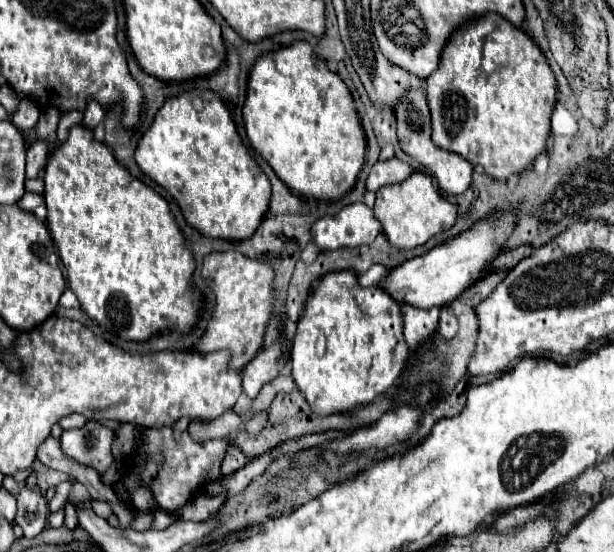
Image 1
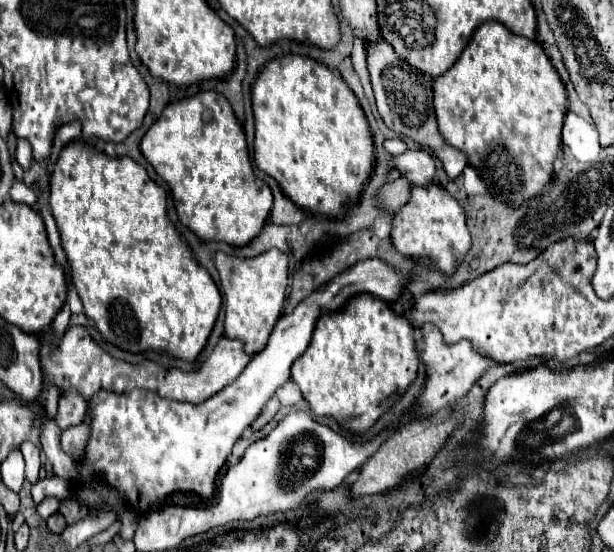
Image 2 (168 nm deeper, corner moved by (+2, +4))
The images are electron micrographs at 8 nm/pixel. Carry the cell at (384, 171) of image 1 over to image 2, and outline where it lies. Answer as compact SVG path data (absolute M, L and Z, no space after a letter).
M404 151L394 155L392 167L414 185L426 185L434 179L434 159L426 151Z

